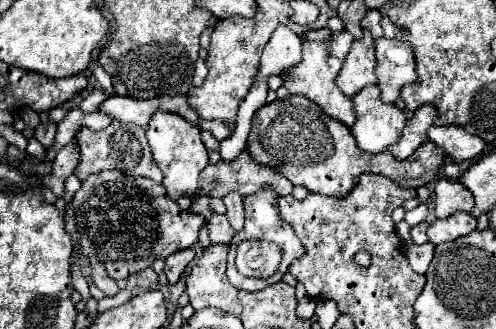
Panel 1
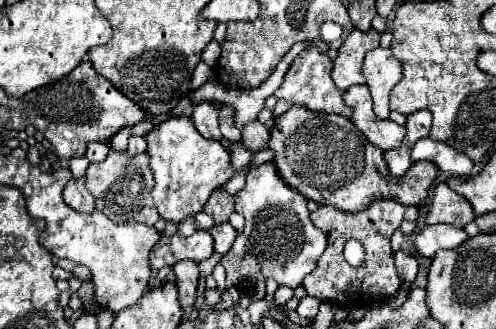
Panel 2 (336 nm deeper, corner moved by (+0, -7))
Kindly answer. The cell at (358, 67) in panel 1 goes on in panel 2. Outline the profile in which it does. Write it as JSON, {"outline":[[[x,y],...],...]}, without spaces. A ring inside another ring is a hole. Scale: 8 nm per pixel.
{"outline":[[[352,29],[346,41],[338,49],[338,57],[334,59],[332,79],[338,89],[346,91],[352,85],[366,83],[362,77],[362,61],[364,55],[380,45],[380,33],[376,29],[370,29],[368,33],[362,33],[358,29]]]}

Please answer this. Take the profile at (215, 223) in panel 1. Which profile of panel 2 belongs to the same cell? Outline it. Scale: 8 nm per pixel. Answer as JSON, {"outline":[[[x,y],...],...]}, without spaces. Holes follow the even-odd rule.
{"outline":[[[222,223],[222,225],[214,225],[214,227],[210,229],[210,235],[214,237],[216,253],[224,255],[224,253],[232,247],[232,243],[234,243],[234,239],[236,239],[236,229],[234,229],[230,223]]]}

